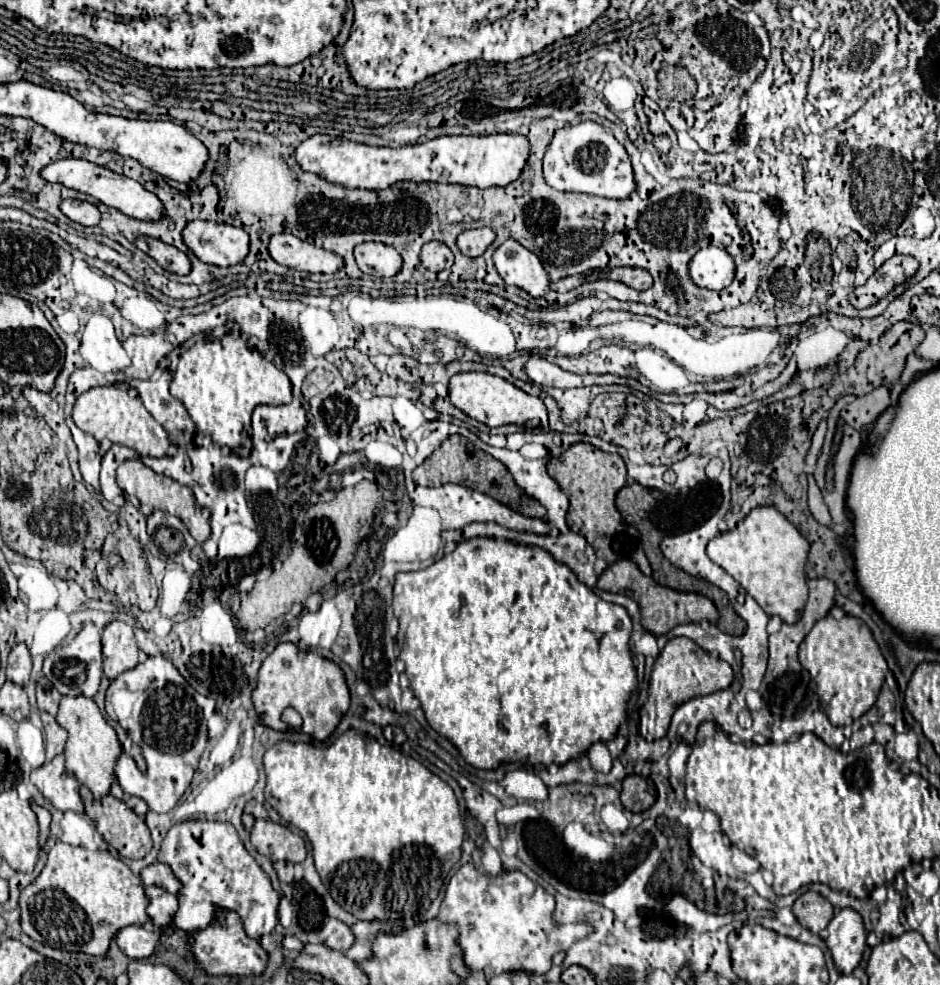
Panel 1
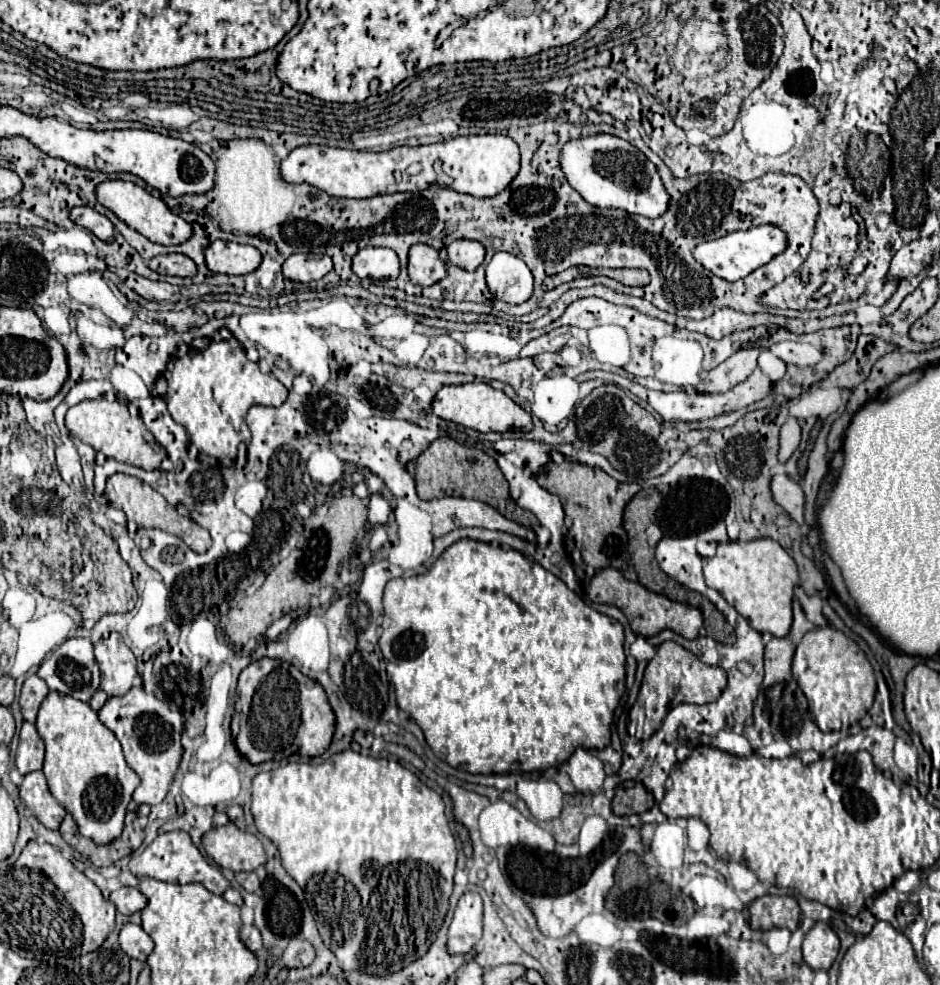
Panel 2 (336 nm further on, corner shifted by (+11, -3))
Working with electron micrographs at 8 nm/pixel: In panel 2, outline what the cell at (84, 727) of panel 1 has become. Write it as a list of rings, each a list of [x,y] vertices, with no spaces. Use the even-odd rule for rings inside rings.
[[[57,691],[49,693],[37,713],[37,733],[45,743],[45,763],[43,773],[47,777],[47,785],[51,795],[59,801],[59,805],[69,811],[79,827],[79,833],[99,845],[107,845],[115,841],[123,831],[123,819],[127,813],[127,805],[131,801],[133,791],[139,785],[137,773],[127,765],[121,743],[115,739],[115,733],[107,729],[99,717],[97,711],[89,707],[89,703],[83,703],[71,695],[59,695]]]

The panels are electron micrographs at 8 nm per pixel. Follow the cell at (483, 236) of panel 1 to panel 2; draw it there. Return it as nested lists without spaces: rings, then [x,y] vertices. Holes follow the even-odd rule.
[[[461,239],[447,247],[447,257],[449,257],[449,263],[453,263],[465,271],[475,271],[485,259],[485,249],[477,241]]]

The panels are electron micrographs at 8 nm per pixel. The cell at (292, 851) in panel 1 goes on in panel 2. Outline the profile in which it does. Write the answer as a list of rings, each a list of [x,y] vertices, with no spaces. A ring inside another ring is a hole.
[[[227,823],[223,827],[213,827],[201,837],[201,845],[205,853],[223,869],[231,871],[253,871],[267,861],[265,849],[261,841],[235,827],[235,823]]]

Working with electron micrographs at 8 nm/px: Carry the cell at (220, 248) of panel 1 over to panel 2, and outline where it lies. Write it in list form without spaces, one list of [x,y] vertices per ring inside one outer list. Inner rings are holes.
[[[213,241],[205,251],[205,259],[213,273],[247,275],[259,267],[261,253],[251,245]]]

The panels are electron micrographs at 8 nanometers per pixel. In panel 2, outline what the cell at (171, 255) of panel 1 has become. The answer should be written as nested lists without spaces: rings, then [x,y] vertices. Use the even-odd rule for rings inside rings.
[[[171,253],[171,255],[157,255],[149,261],[149,269],[165,275],[177,275],[177,277],[193,277],[197,273],[195,263],[187,255]]]

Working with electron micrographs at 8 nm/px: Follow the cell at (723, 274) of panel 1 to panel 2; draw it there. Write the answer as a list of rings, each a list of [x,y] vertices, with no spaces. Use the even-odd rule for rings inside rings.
[[[759,225],[759,227],[747,229],[747,231],[729,233],[729,235],[721,237],[721,239],[715,239],[715,241],[701,243],[693,251],[693,257],[705,269],[709,269],[713,275],[723,277],[727,281],[737,281],[737,279],[743,279],[745,275],[749,275],[751,271],[755,271],[757,267],[769,263],[775,255],[779,255],[781,251],[785,251],[785,247],[787,247],[787,235],[783,235],[781,227]]]

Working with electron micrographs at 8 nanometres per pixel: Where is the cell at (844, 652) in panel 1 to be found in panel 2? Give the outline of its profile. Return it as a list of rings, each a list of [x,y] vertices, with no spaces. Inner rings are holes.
[[[817,627],[801,639],[792,660],[792,675],[809,703],[809,710],[823,733],[839,731],[843,723],[857,723],[873,705],[877,691],[873,667],[855,641],[833,627]]]

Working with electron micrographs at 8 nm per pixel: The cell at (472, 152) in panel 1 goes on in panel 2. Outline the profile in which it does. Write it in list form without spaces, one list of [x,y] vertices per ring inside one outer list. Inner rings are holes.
[[[465,135],[443,143],[395,147],[381,153],[349,151],[321,145],[303,145],[281,161],[281,177],[287,183],[309,183],[331,197],[367,199],[379,193],[393,195],[401,191],[423,191],[433,185],[445,185],[457,193],[473,197],[495,197],[519,173],[519,147],[505,135]]]

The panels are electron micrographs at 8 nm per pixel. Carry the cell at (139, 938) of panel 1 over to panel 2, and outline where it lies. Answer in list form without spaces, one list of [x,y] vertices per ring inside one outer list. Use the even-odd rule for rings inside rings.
[[[127,923],[121,929],[119,943],[121,943],[121,949],[131,959],[139,959],[139,961],[145,961],[153,951],[153,939],[139,925],[133,925],[133,923]]]

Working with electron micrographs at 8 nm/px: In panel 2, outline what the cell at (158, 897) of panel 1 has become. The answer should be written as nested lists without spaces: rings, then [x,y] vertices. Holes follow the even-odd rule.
[[[121,887],[111,893],[111,903],[115,903],[117,911],[121,911],[123,915],[131,915],[131,913],[143,911],[147,905],[147,899],[139,889]]]

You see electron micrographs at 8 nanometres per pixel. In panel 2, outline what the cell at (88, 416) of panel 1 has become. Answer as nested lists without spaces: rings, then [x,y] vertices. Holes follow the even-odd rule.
[[[103,397],[81,401],[67,411],[65,425],[73,437],[79,437],[83,443],[91,445],[95,451],[101,451],[105,457],[113,457],[121,463],[129,463],[145,471],[159,469],[165,457],[165,450],[156,443],[152,434],[143,425],[141,417],[131,417],[127,407],[117,401],[111,403]]]

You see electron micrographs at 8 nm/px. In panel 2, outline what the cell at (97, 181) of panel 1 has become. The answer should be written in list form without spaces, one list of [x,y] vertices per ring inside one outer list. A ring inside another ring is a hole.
[[[105,181],[105,183],[101,183],[97,187],[97,199],[99,199],[101,205],[111,209],[121,221],[125,221],[129,227],[133,227],[135,231],[139,231],[141,235],[145,235],[153,243],[159,243],[159,245],[181,245],[193,235],[191,225],[187,221],[183,221],[179,215],[171,213],[161,199],[155,199],[153,195],[149,195],[143,187],[139,187],[135,183]]]

